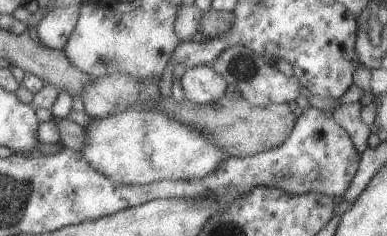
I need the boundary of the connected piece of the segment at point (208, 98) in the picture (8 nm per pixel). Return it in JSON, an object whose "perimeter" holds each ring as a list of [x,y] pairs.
{"perimeter":[[[195,66],[179,73],[185,99],[193,104],[208,105],[226,95],[228,83],[210,66]]]}

